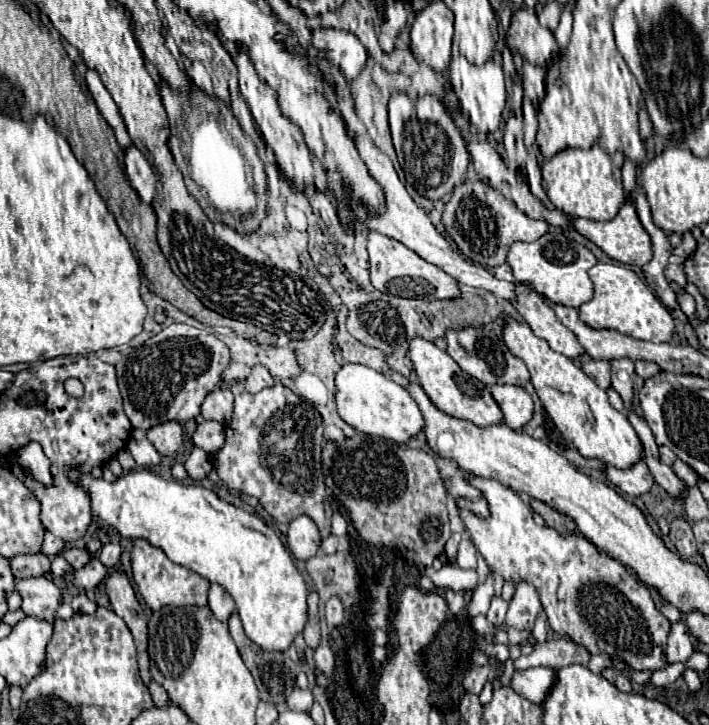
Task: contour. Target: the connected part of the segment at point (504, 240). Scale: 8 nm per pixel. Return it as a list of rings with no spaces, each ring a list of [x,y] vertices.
[[[464,181],[454,189],[450,201],[444,205],[442,223],[446,227],[446,237],[456,243],[458,251],[482,267],[498,267],[506,261],[508,249],[514,241],[532,243],[548,233],[546,221],[536,221],[526,217],[514,203],[510,203],[500,191],[492,189],[484,181]]]

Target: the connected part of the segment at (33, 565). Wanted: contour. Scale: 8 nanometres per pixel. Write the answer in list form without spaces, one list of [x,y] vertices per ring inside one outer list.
[[[44,553],[36,555],[18,555],[10,559],[12,571],[16,579],[28,579],[28,577],[44,577],[50,573],[50,559]]]

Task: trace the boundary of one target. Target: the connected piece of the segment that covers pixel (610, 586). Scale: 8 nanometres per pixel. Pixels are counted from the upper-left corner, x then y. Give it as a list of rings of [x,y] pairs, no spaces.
[[[472,477],[470,483],[484,493],[490,505],[488,519],[460,511],[472,543],[488,567],[502,575],[504,581],[526,581],[536,587],[548,623],[558,635],[570,637],[586,647],[590,655],[606,653],[618,657],[634,671],[666,667],[670,621],[656,609],[650,589],[630,569],[600,553],[582,533],[568,535],[566,539],[546,525],[538,527],[532,519],[532,507],[498,481]]]

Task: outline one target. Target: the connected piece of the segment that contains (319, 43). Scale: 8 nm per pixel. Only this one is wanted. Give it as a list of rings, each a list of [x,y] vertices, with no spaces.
[[[334,27],[314,29],[312,47],[318,49],[320,59],[326,59],[338,67],[346,81],[354,81],[368,59],[368,51],[356,35]]]

